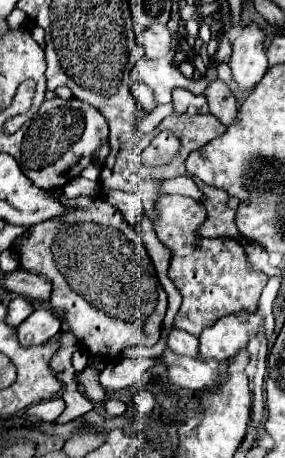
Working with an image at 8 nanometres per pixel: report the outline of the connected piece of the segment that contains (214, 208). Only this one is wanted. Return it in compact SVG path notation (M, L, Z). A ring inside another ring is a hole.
M197 179L197 187L205 193L205 209L207 209L207 223L201 225L201 235L206 238L233 237L239 239L241 233L235 227L235 211L225 205L229 199L223 189L215 189L211 185L203 185Z

